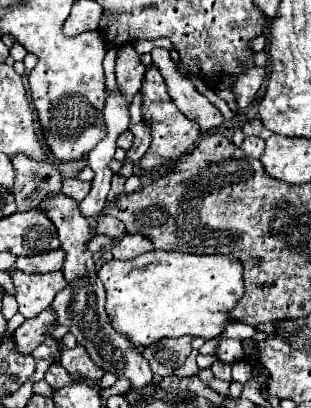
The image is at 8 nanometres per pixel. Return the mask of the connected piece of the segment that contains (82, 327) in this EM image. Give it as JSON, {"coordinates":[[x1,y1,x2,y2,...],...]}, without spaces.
{"coordinates":[[63,193,47,195,43,203,39,203,39,209,43,209,45,215,57,227,61,249,67,253,67,259,63,263,63,277,67,279,67,287,59,291,59,295,55,295,55,301,51,303,57,315,57,323,69,325,69,331,75,335,77,343,87,349,95,365,99,365,105,373,113,373,117,375,117,379,125,377,131,383,131,391,145,389,147,385,153,383,153,373,147,367,147,361,129,343,125,335,111,329,105,315,105,289,103,289,103,283,97,279,91,251,87,251,87,243,93,237,91,223,79,213,77,201]]}

